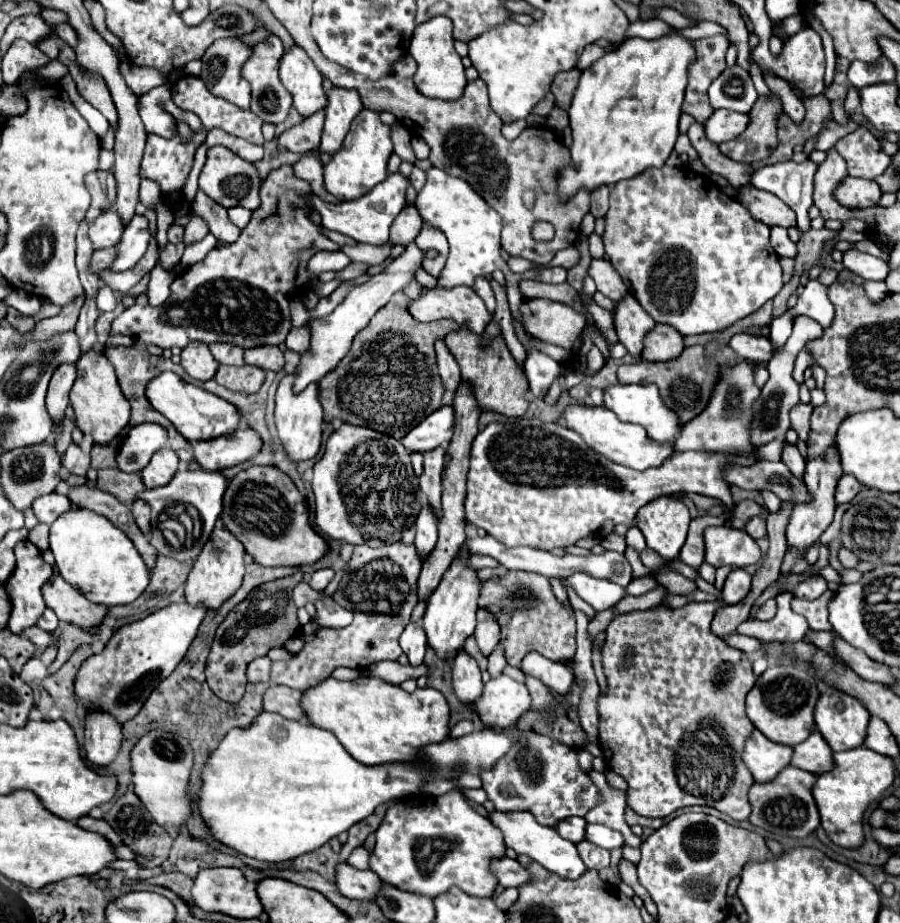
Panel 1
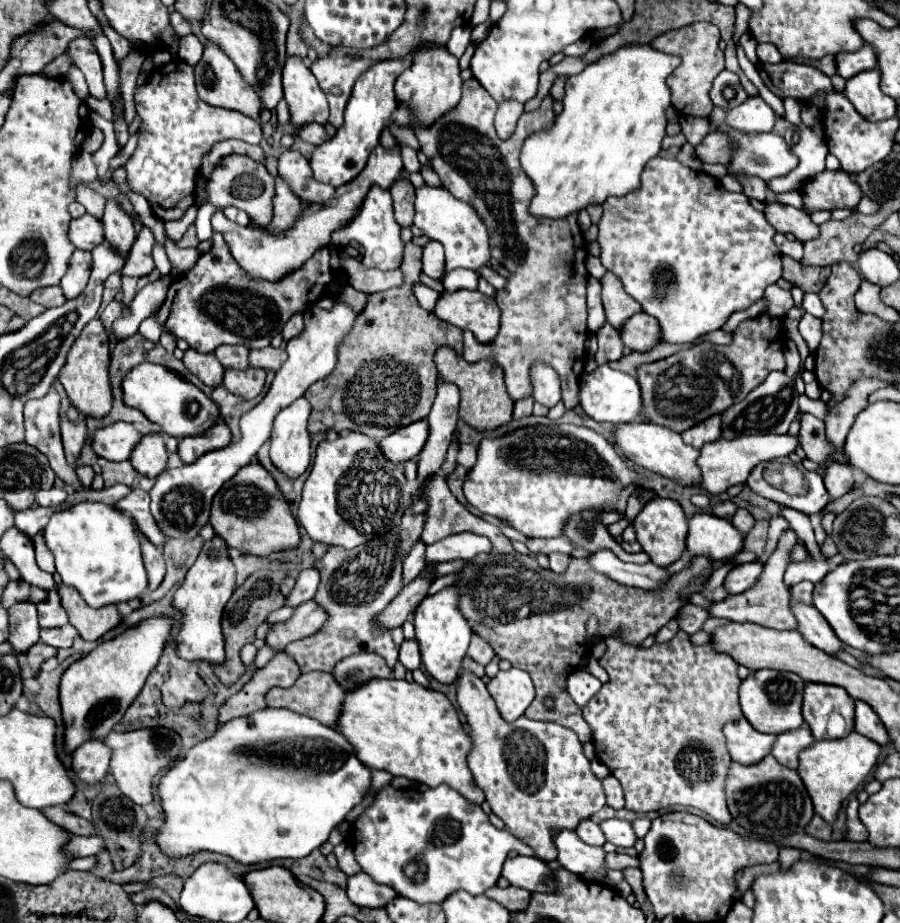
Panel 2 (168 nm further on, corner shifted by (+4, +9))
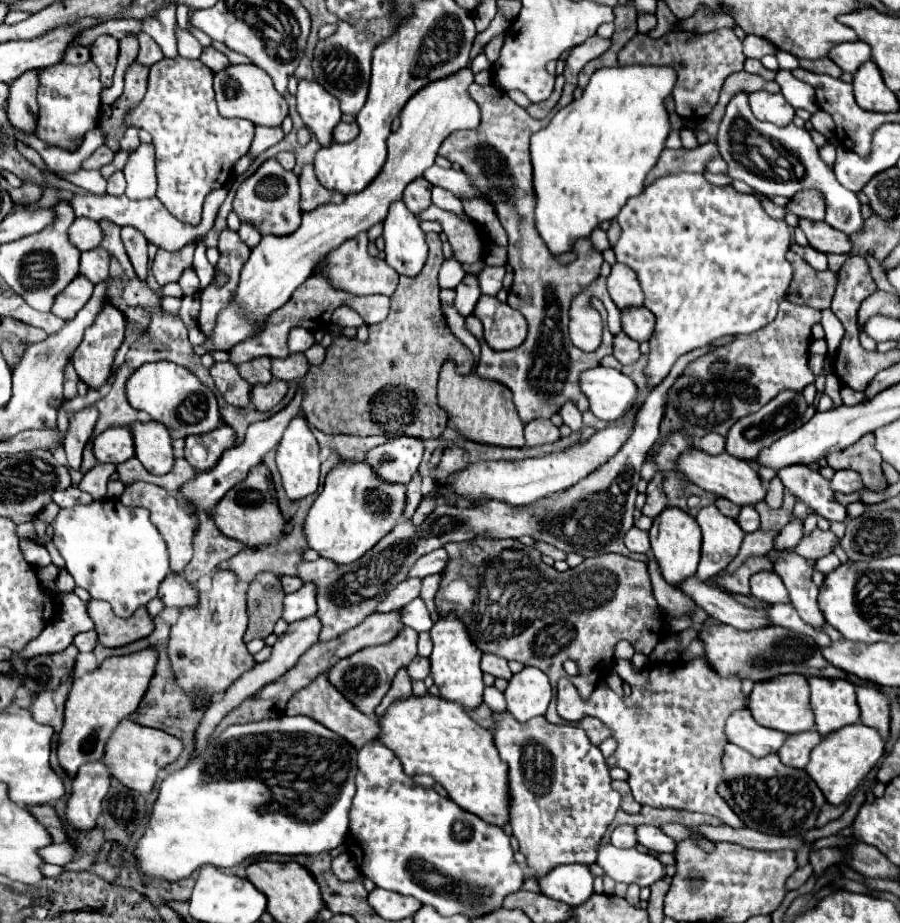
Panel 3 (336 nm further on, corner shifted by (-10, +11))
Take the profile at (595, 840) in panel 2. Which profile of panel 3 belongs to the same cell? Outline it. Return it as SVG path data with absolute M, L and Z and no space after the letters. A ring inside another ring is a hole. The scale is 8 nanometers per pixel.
M618 826L612 836L610 836L612 844L616 848L636 848L638 840L636 840L636 828L634 826Z

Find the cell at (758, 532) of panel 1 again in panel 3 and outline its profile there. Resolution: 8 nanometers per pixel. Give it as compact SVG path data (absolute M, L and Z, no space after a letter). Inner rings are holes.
M746 506L740 510L738 518L736 518L738 526L744 530L744 532L754 532L760 528L760 516L758 512L754 510L754 506Z

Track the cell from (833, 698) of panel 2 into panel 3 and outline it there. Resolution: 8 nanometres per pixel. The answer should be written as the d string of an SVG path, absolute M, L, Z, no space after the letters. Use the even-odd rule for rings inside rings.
M812 676L810 704L816 716L816 732L826 736L842 726L860 722L860 708L856 704L856 688L844 678Z

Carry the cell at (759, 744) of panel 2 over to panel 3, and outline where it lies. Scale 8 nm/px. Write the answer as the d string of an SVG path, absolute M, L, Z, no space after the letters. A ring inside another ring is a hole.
M742 708L742 710L736 710L730 714L724 734L726 734L728 742L744 748L746 752L750 752L756 758L776 752L786 740L784 732L756 724L756 720L752 718L748 708Z

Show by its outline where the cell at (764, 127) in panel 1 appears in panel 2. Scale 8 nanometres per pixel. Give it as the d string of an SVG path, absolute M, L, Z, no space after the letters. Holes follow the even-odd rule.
M710 132L702 144L696 148L696 156L708 164L728 164L728 156L732 154L732 140L726 140L722 132Z

